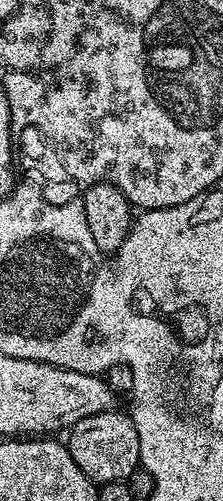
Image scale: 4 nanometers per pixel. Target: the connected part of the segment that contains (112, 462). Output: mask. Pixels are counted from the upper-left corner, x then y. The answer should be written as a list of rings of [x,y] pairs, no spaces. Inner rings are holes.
[[[109,410],[107,413],[98,413],[96,416],[88,416],[83,420],[78,420],[77,424],[69,427],[68,440],[66,439],[66,447],[72,460],[76,462],[76,466],[89,479],[97,485],[104,483],[127,481],[132,472],[139,469],[141,462],[140,458],[140,438],[139,432],[136,431],[136,426],[133,417],[129,413],[122,413],[121,410]]]

